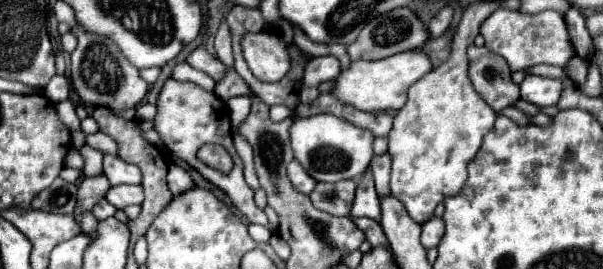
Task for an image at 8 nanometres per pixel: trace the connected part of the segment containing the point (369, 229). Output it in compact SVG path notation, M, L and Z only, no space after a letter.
M362 217L362 219L352 219L352 221L356 223L356 227L358 227L360 231L364 231L364 235L366 235L366 239L370 241L372 247L380 247L380 245L382 245L382 247L388 247L388 251L392 253L390 243L388 243L388 239L386 239L382 227L380 227L374 219L366 219L366 217Z

